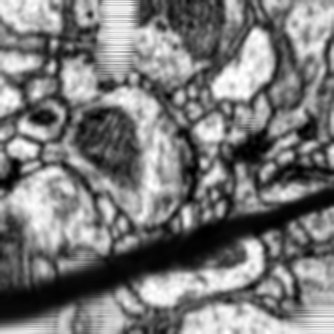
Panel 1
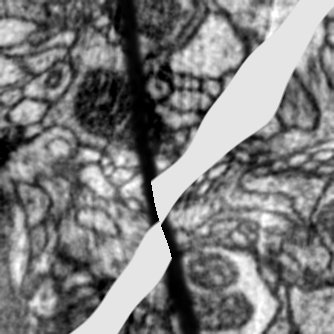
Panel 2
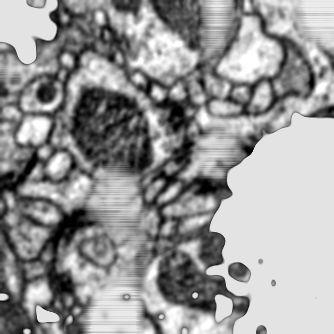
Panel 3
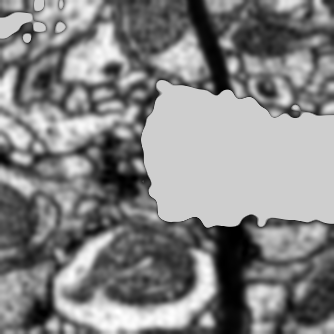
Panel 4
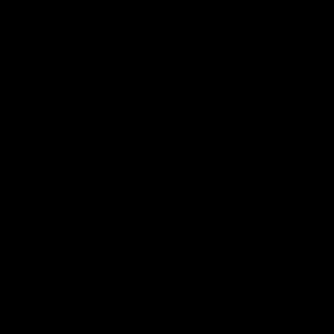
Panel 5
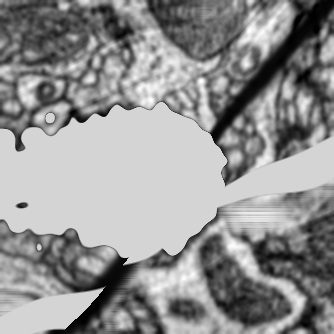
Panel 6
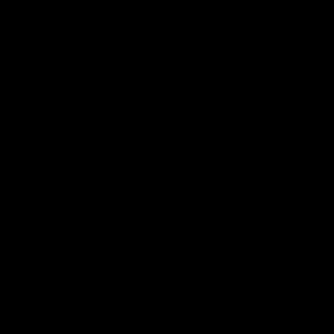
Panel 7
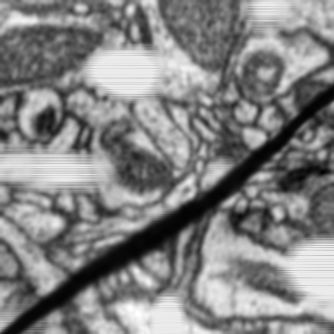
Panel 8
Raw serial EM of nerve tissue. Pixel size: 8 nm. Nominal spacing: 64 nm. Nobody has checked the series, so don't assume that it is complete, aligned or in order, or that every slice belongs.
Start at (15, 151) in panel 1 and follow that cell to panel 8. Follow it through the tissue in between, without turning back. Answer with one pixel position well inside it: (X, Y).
(66, 140)

